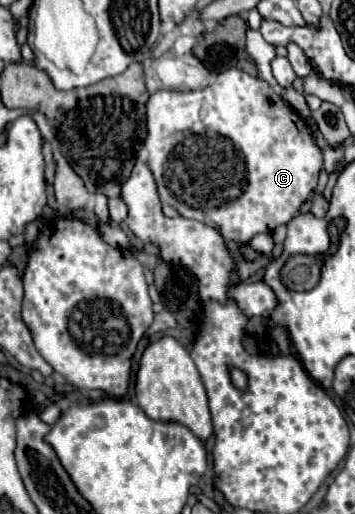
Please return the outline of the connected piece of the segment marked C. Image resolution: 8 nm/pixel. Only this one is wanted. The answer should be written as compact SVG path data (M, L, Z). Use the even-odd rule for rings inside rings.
M229 68L225 72L221 72L217 76L217 82L201 88L201 90L189 90L189 92L179 92L179 90L159 90L155 94L149 96L147 100L147 142L145 148L149 152L149 168L155 176L157 182L157 190L161 196L163 204L173 206L183 218L191 218L191 220L199 220L215 230L219 230L219 234L223 236L225 242L235 242L235 244L249 244L253 240L253 236L257 234L271 234L277 226L289 224L297 212L299 206L313 194L317 180L319 180L319 172L323 168L323 154L321 150L315 146L315 140L311 136L311 128L305 122L305 118L301 118L293 108L289 108L283 98L263 80L263 78L255 78L249 76L237 68Z

